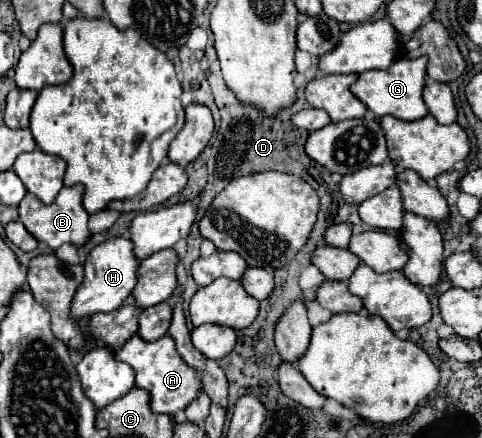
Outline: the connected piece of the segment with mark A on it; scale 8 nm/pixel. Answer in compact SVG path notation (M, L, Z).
M134 335L134 339L130 339L120 351L116 351L116 357L136 371L136 385L150 393L150 407L154 413L176 415L178 411L184 411L194 399L198 399L198 395L204 391L200 371L194 371L194 367L190 367L178 355L174 339L170 335L164 335L162 339L152 343Z

